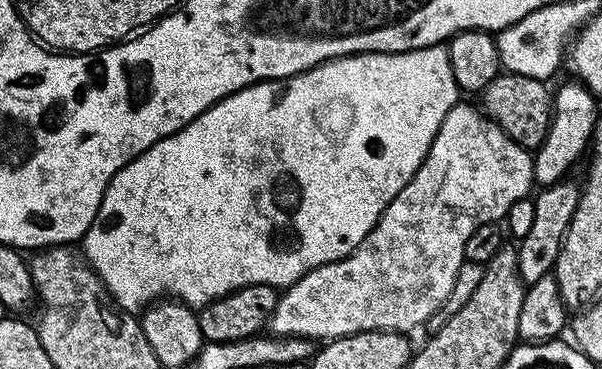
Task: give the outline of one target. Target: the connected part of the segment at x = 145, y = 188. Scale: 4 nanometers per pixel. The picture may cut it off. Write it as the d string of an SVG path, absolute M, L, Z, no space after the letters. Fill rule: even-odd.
M442 44L425 46L419 50L405 50L403 54L347 54L345 58L332 58L329 62L321 62L320 65L313 66L310 70L305 70L303 74L294 74L291 78L271 78L268 82L257 82L254 86L245 86L242 90L238 90L224 100L220 100L212 108L205 110L200 116L196 116L196 120L192 120L187 126L180 128L172 136L152 144L152 148L148 148L140 156L136 156L136 160L124 164L124 168L120 168L120 172L116 172L116 176L110 178L108 188L104 192L104 200L100 200L100 208L96 212L96 220L92 220L88 232L80 243L81 253L86 261L90 263L90 267L98 273L100 280L106 286L106 291L112 295L115 302L122 309L131 312L141 311L143 308L165 299L167 296L184 302L191 308L201 308L208 305L209 302L214 302L218 298L224 298L226 295L232 294L235 290L245 286L264 284L265 286L273 286L275 288L288 287L296 280L303 278L308 272L312 272L324 264L339 262L342 258L347 258L353 250L358 249L358 245L362 243L364 236L368 236L368 232L372 232L372 228L380 220L384 208L388 208L388 204L392 204L392 200L396 200L400 188L404 188L404 184L408 184L408 180L412 180L412 176L416 176L420 164L424 164L424 156L428 156L428 148L432 148L432 140L436 136L436 132L440 132L440 124L444 124L444 116L448 116L448 112L459 101L458 97L460 97L460 91L456 80L452 76L452 64L448 60L446 46Z

